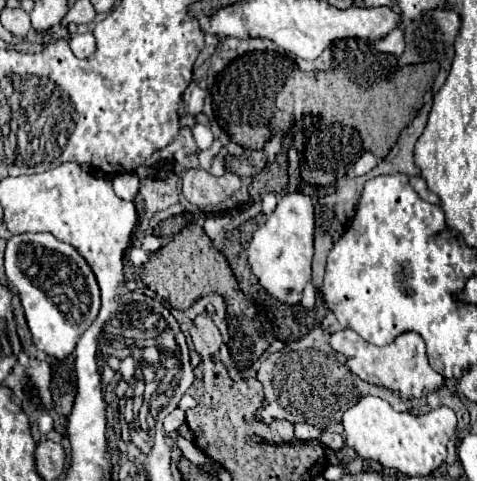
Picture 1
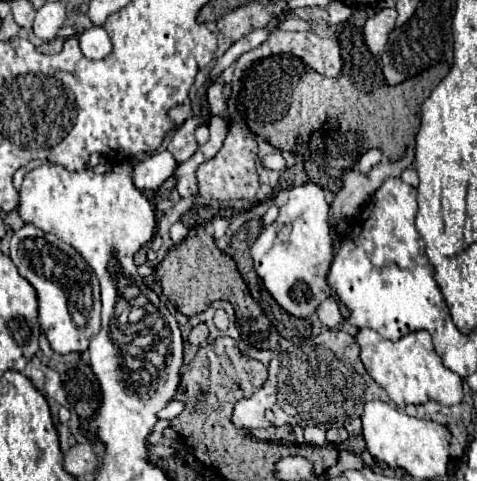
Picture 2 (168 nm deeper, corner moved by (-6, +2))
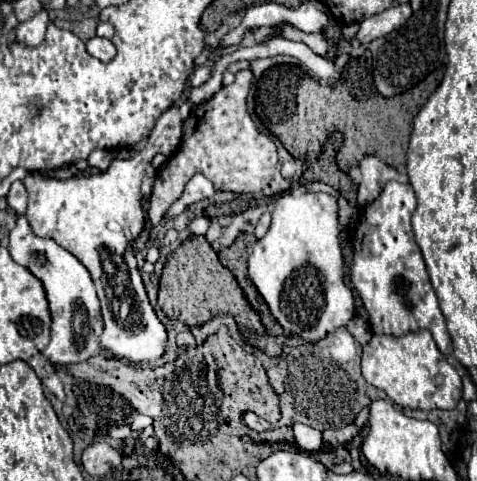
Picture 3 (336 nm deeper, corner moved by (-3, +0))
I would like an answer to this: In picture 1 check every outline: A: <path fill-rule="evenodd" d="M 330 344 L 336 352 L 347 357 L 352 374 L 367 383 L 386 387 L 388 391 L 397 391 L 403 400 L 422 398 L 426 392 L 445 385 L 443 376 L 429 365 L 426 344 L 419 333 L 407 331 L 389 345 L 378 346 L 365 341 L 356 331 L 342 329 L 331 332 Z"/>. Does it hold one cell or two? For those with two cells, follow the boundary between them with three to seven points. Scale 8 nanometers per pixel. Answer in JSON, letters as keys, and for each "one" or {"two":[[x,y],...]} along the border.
{"A":"one"}

